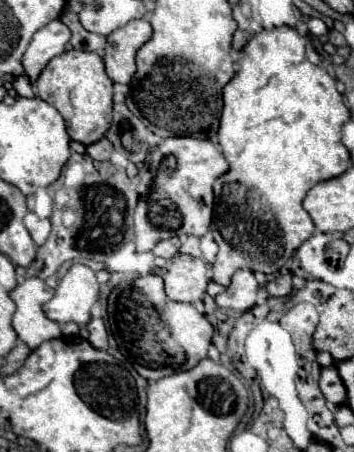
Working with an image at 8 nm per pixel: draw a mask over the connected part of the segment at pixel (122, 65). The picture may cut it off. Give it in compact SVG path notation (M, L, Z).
M135 19L135 21L129 21L125 27L115 29L107 37L105 67L107 67L107 75L115 83L131 81L131 77L137 71L135 53L145 41L149 41L151 33L153 33L153 29L151 29L149 21Z

